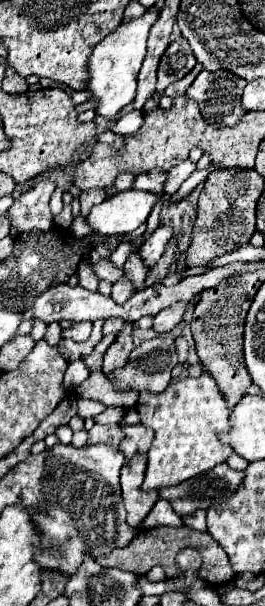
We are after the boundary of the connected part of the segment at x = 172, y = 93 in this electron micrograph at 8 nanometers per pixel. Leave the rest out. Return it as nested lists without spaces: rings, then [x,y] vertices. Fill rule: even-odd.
[[[196,64],[196,66],[194,66],[194,70],[192,70],[188,76],[184,76],[182,80],[178,80],[178,82],[170,84],[170,86],[164,90],[164,94],[166,94],[166,96],[170,96],[170,98],[176,98],[176,96],[184,94],[184,92],[188,90],[188,86],[194,82],[194,78],[200,74],[200,70],[202,70],[202,66],[200,66],[200,64]]]

